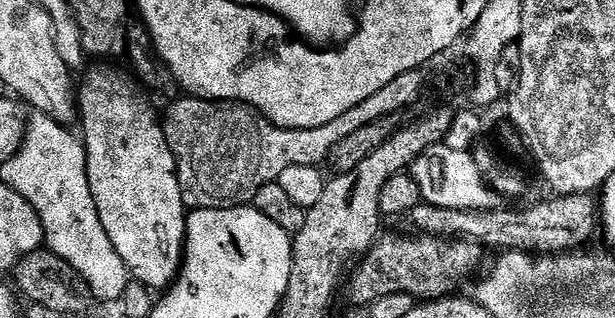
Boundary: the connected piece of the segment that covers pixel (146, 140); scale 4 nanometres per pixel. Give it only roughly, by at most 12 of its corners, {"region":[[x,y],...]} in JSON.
{"region":[[129,71],[77,94],[99,223],[130,278],[181,272],[187,210],[162,118]]}

